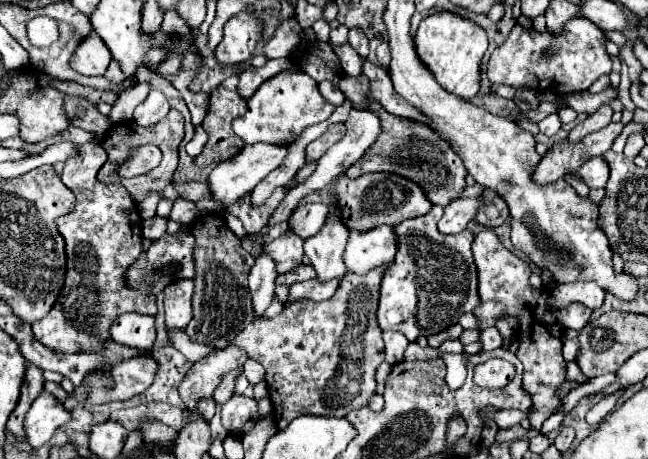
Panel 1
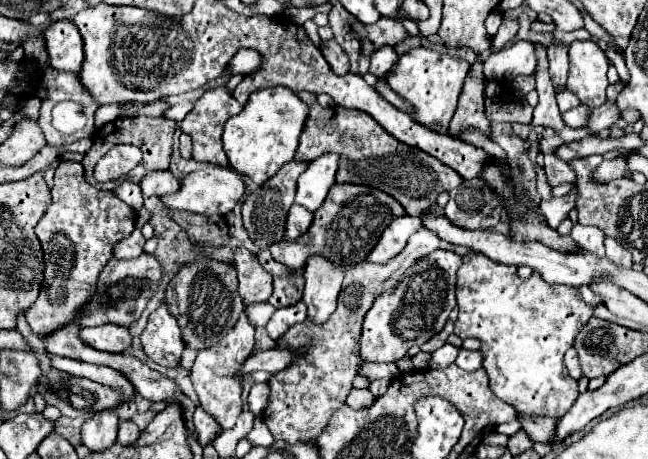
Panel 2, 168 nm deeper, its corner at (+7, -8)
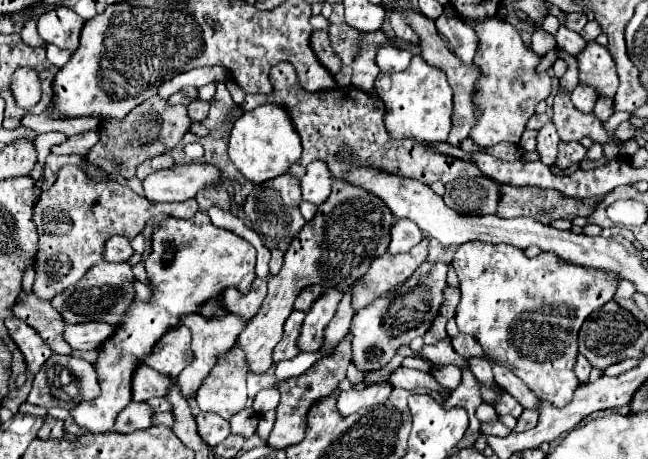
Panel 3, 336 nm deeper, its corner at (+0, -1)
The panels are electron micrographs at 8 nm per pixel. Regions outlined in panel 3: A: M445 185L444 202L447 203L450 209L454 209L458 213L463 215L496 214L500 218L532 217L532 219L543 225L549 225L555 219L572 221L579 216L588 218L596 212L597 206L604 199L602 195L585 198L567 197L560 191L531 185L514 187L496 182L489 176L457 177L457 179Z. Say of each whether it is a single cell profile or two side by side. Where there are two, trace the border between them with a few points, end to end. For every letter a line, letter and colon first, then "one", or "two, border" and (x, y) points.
A: two, border (500, 183), (498, 190), (499, 199), (495, 208), (496, 213)

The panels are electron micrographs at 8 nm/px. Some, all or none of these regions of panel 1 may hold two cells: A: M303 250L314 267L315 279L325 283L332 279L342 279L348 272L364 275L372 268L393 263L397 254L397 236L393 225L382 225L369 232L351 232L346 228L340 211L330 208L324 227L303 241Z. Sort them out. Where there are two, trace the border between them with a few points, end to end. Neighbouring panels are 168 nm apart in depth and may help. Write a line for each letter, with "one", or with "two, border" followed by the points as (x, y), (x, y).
A: two, border (351, 232), (348, 235), (342, 256), (345, 268), (348, 271)

